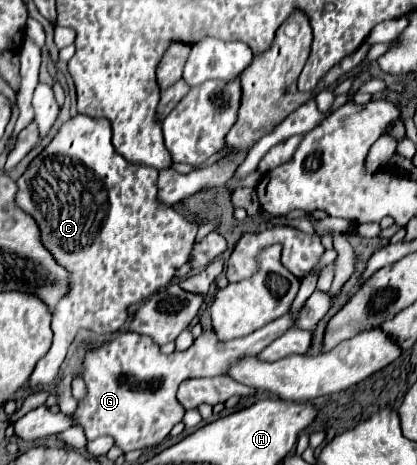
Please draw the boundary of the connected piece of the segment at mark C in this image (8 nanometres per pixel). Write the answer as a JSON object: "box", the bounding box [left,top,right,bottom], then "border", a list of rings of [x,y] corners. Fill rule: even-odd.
{"box":[16,115,198,387],"border":[[[76,115],[62,125],[52,143],[30,163],[28,171],[18,179],[16,203],[22,211],[34,217],[42,231],[42,243],[52,259],[70,273],[70,291],[56,303],[52,315],[52,351],[38,361],[28,385],[40,387],[54,383],[58,369],[66,357],[68,345],[78,329],[90,329],[97,334],[111,334],[126,323],[126,309],[150,297],[160,287],[168,285],[178,267],[188,261],[190,245],[196,239],[198,225],[188,221],[172,207],[158,201],[158,170],[126,161],[112,147],[112,131],[108,121]]]}

